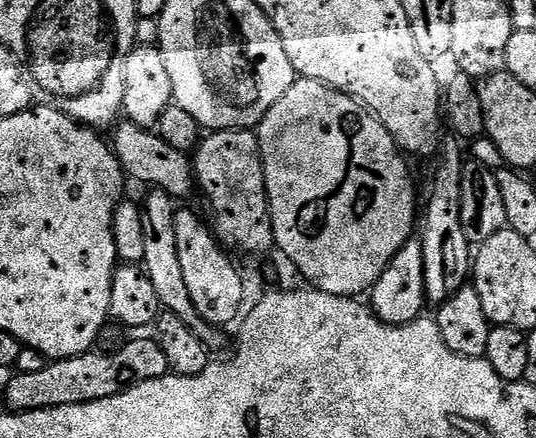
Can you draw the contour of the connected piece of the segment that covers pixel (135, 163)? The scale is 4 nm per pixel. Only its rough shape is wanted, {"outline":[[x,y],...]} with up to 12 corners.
{"outline":[[132,119],[114,128],[125,173],[174,198],[197,191],[189,153]]}

